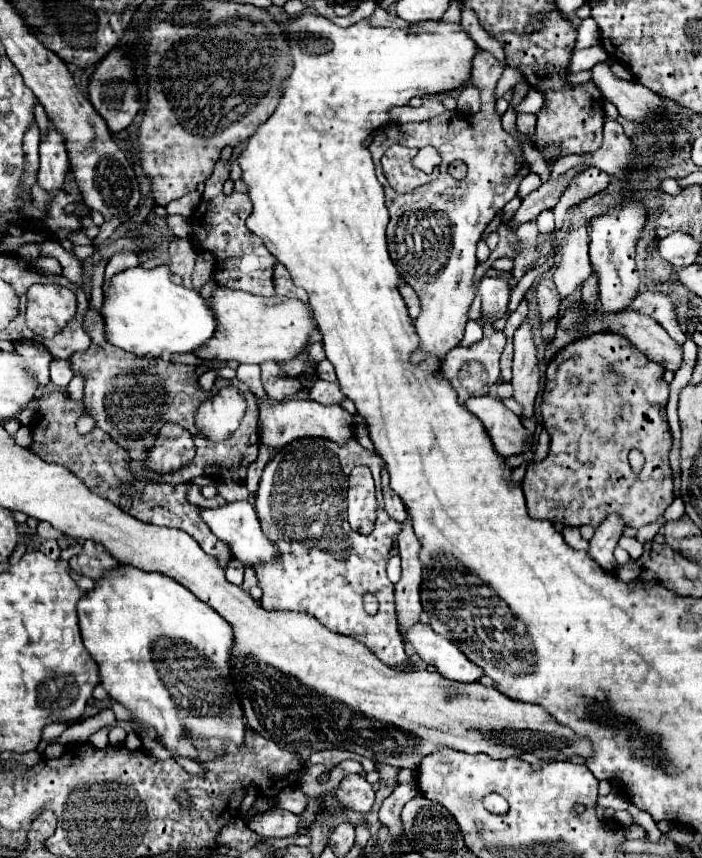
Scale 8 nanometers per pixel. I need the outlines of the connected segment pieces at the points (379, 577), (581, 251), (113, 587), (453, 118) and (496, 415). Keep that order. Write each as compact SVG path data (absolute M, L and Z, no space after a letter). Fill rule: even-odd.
M297 439L283 447L265 467L259 491L255 495L255 511L261 521L261 527L265 531L265 537L277 547L277 561L273 563L259 563L255 567L255 577L259 583L259 589L263 591L261 605L267 611L303 611L313 615L321 625L325 625L329 631L349 635L357 639L359 643L365 643L365 647L375 653L385 665L395 667L409 661L405 653L403 637L397 629L395 619L395 603L393 603L393 583L387 579L385 567L391 557L393 539L401 531L401 523L389 519L385 511L379 507L377 517L377 529L371 535L359 535L351 533L349 521L347 521L347 477L349 471L357 465L367 465L373 473L377 491L381 491L381 469L383 459L375 451L363 449L355 439L351 439L347 445L337 445L327 439ZM371 591L379 603L379 615L369 619L369 615L363 609L363 593Z
M579 221L571 233L569 239L559 249L559 265L553 269L553 283L559 289L561 299L565 299L569 293L573 293L581 283L591 275L591 263L589 263L589 229Z
M121 565L117 571L109 571L105 579L95 581L95 587L87 591L85 599L79 599L77 617L79 627L83 629L85 647L93 655L95 663L101 665L101 685L109 697L133 711L131 723L153 725L159 733L159 741L171 751L171 755L203 763L221 757L223 751L197 749L193 747L195 741L217 737L243 745L245 717L229 671L233 629L221 615L217 615L217 611L199 601L189 589L167 575L145 573L141 569ZM185 729L191 729L191 733L185 735Z
M477 53L471 77L471 83L481 89L483 109L477 115L467 117L455 111L445 111L443 115L423 123L395 123L373 131L375 139L369 151L375 161L379 183L385 189L387 209L391 215L387 227L389 255L399 269L401 279L417 291L421 301L421 315L415 321L421 349L413 353L413 363L421 363L427 355L443 359L453 347L461 343L465 325L469 321L467 313L475 297L473 275L477 267L477 241L481 239L485 227L493 221L495 213L501 211L517 195L523 177L531 173L527 161L523 159L523 143L503 131L501 117L493 109L493 91L501 73L503 65L491 53ZM395 143L417 149L425 145L435 147L443 159L439 165L439 177L433 183L415 189L413 193L395 193L387 183L379 163L381 155ZM455 159L465 161L465 165L469 167L463 181L445 179L447 165Z
M489 395L469 397L465 407L483 421L493 445L497 447L495 451L503 457L525 453L531 447L533 435L523 427L521 417L509 411L499 399Z

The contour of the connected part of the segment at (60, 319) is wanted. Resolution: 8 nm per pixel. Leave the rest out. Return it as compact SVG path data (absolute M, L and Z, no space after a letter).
M31 285L27 293L27 327L45 339L57 335L75 315L75 295L61 285Z

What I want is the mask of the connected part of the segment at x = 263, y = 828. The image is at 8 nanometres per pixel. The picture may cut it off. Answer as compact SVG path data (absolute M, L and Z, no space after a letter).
M279 807L259 813L249 823L249 829L261 837L293 837L297 835L297 827L299 827L299 815L293 815Z

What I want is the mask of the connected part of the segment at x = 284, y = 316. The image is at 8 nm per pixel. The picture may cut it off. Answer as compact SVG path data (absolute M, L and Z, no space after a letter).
M227 287L213 289L209 309L217 321L213 339L197 351L199 359L205 361L239 361L239 363L263 363L263 361L289 361L299 355L315 329L315 319L309 307L297 299L287 297L259 297L245 291Z

